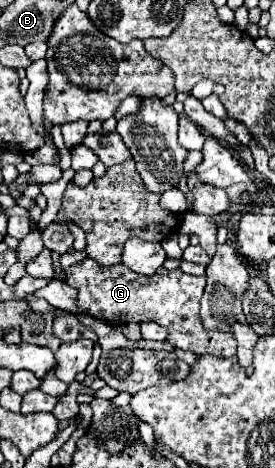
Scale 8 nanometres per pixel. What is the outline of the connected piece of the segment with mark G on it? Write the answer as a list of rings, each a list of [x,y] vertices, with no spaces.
[[[87,258],[81,264],[69,266],[67,284],[79,290],[79,302],[85,310],[105,322],[141,324],[143,320],[157,322],[169,330],[169,342],[175,348],[191,350],[195,354],[213,354],[217,358],[235,356],[237,342],[231,332],[205,330],[199,316],[199,302],[205,290],[205,276],[191,276],[177,270],[159,270],[155,276],[141,276],[127,270],[123,264],[103,268],[95,260]]]

